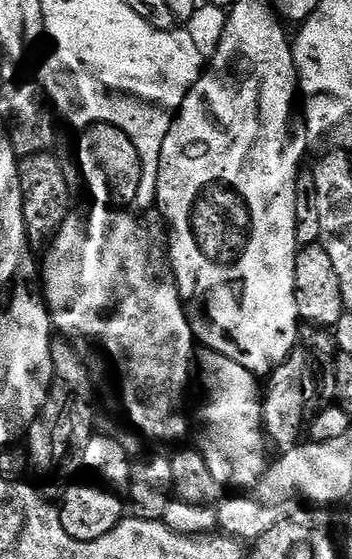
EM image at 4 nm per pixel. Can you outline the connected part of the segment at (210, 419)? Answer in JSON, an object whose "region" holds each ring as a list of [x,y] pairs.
{"region":[[[207,348],[201,349],[194,358],[194,370],[200,374],[200,390],[204,399],[200,402],[200,431],[196,434],[195,445],[200,451],[202,460],[206,460],[206,468],[210,468],[210,476],[214,476],[217,487],[236,486],[232,488],[252,488],[263,478],[270,465],[268,450],[270,443],[264,432],[264,400],[262,386],[257,375],[250,373],[238,360],[230,360],[230,356],[222,356]]]}

